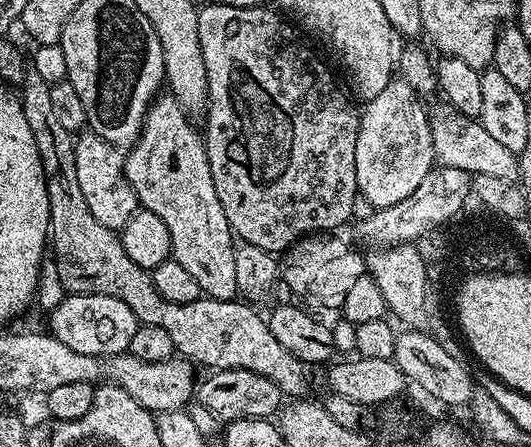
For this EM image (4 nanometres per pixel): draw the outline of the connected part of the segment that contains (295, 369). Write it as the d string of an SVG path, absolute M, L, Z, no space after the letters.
M29 69L24 74L24 81L18 94L22 113L26 113L30 133L34 133L34 141L38 145L38 157L42 157L44 176L48 178L46 193L50 197L50 221L48 222L50 251L57 263L58 274L65 292L74 295L102 293L110 297L118 297L118 301L126 301L126 305L134 309L136 318L141 324L158 325L158 329L170 333L170 339L174 341L177 352L183 358L198 365L200 363L212 371L246 368L250 372L256 372L274 381L283 396L287 398L290 396L290 399L305 398L310 393L306 365L275 340L267 320L262 315L259 316L251 304L240 299L202 297L198 301L190 301L187 305L178 305L168 301L158 293L158 289L154 289L151 274L146 269L142 269L142 265L134 265L134 261L130 261L130 253L126 253L119 234L106 229L106 225L94 221L90 209L86 209L86 197L82 197L82 188L78 185L78 173L74 169L74 135L58 122L58 117L54 114L54 105L50 102L50 85L42 81L42 77L38 77L36 71Z

